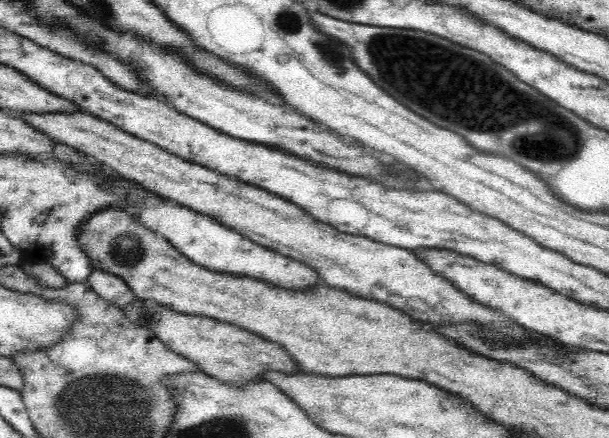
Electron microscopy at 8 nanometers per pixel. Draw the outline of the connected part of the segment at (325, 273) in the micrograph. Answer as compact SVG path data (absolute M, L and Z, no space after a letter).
M23 113L19 116L25 122L35 126L37 130L47 134L55 142L67 144L82 151L95 161L104 164L108 170L122 175L123 178L136 181L143 187L154 191L157 195L172 202L182 203L193 211L210 215L216 222L238 231L254 243L259 243L263 247L271 248L271 250L278 251L281 255L289 256L311 266L311 268L315 268L319 272L319 277L324 285L348 292L351 296L382 303L408 315L412 320L428 323L432 327L474 323L480 331L480 337L482 339L488 338L486 343L491 349L495 349L499 345L518 345L518 347L521 347L523 343L538 343L538 345L552 345L554 349L563 349L564 347L566 351L569 351L567 346L557 342L550 335L527 330L503 312L487 307L471 298L471 296L464 294L463 291L455 287L453 282L449 282L449 280L437 274L433 268L419 259L415 251L387 246L362 236L343 233L331 225L313 219L294 203L289 203L289 201L277 195L263 191L248 183L211 171L197 163L191 163L179 156L171 155L170 152L157 147L154 143L143 141L96 116L83 115L82 113L73 113L73 115L65 115L64 113L29 115Z

